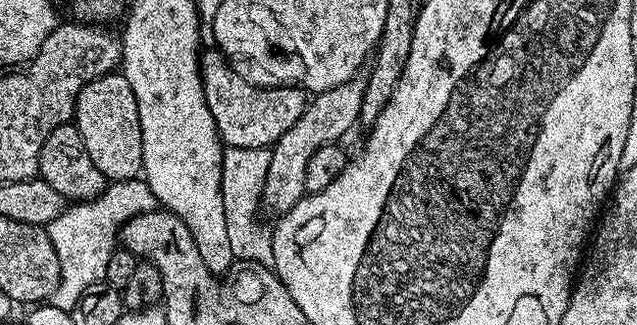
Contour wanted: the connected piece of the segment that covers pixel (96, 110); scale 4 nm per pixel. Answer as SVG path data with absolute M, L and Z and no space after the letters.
M110 72L82 87L76 100L74 124L86 147L86 155L90 155L94 167L102 171L105 179L114 182L141 176L144 160L138 99L134 99L134 90L126 83L123 72Z

